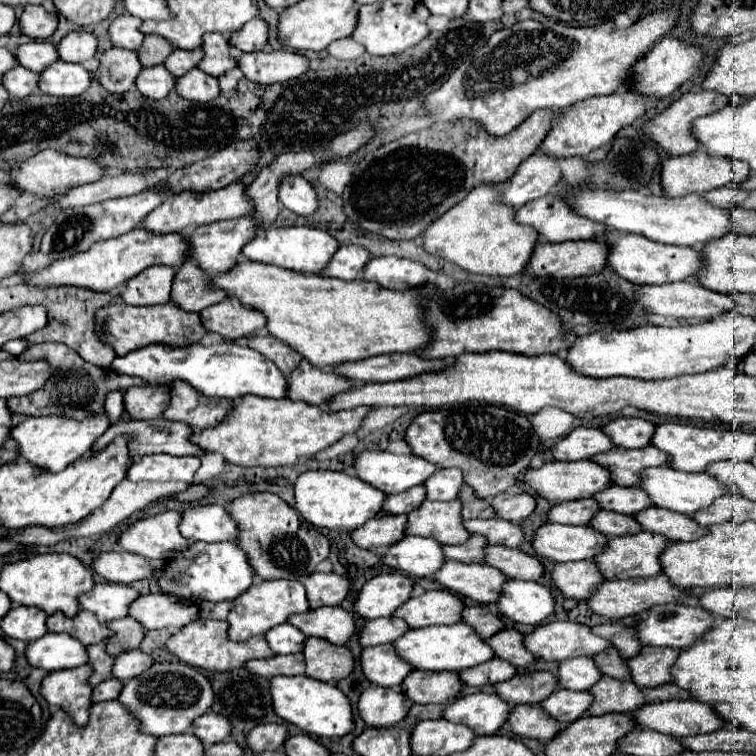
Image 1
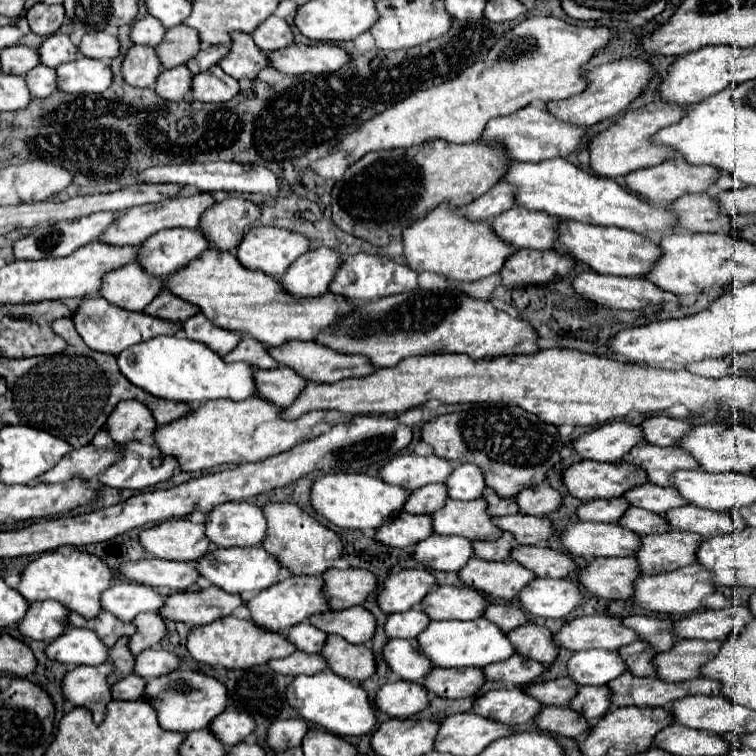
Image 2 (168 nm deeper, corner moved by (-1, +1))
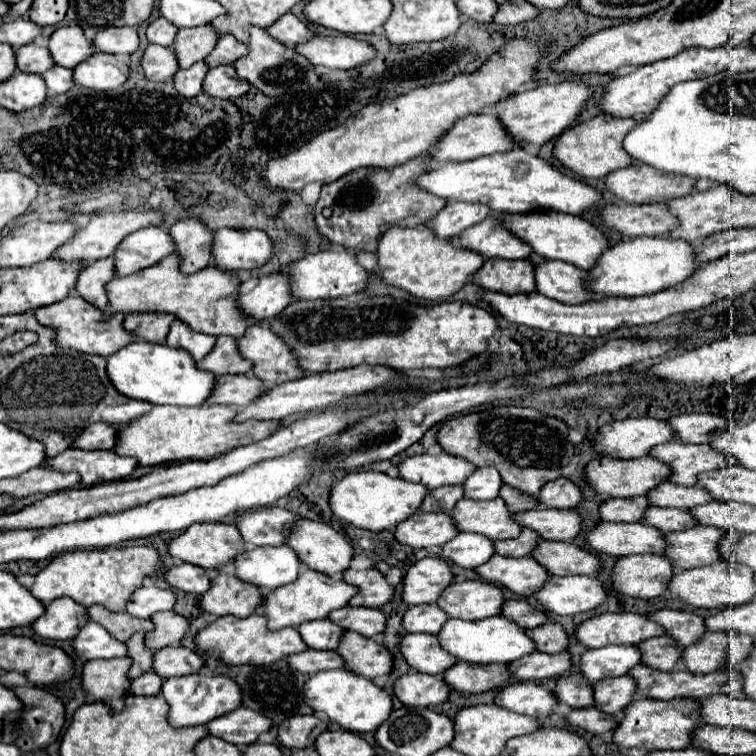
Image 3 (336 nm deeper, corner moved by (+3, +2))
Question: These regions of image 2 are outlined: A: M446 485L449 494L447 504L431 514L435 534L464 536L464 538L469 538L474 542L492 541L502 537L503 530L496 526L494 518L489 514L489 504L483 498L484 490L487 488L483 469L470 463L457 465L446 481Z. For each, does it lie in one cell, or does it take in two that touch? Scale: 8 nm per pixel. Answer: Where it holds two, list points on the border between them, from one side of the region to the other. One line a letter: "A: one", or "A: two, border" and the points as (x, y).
A: two, border (482, 497), (470, 500), (449, 498)

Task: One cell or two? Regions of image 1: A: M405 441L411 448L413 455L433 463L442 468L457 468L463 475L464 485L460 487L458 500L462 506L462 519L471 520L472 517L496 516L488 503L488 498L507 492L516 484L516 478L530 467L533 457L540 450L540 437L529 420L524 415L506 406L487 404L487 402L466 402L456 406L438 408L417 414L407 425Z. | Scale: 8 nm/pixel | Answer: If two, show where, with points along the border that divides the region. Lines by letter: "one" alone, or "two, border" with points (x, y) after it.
A: two, border (464, 484), (477, 496), (487, 500)

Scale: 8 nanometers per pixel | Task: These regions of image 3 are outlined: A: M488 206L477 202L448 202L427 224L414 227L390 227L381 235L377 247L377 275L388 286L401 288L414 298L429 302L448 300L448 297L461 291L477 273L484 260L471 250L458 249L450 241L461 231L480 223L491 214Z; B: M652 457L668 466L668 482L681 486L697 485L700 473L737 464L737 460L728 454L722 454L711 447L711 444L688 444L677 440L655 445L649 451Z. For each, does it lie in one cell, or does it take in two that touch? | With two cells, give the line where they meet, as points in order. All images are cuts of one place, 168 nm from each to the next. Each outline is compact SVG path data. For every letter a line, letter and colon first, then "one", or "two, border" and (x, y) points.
A: two, border (427, 223), (427, 226), (438, 237), (447, 237), (449, 239)
B: one

